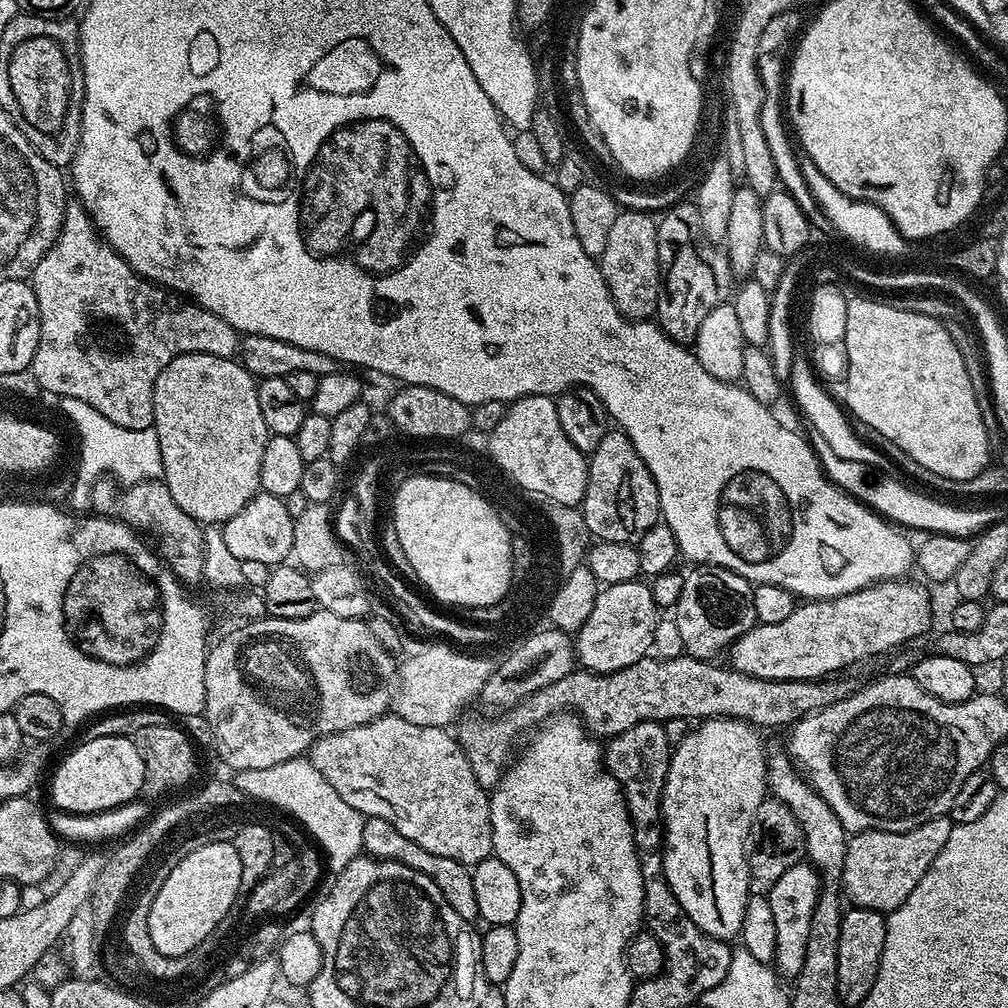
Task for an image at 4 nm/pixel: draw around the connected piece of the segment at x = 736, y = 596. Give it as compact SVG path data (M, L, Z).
M697 564L691 571L684 577L682 598L678 598L674 609L676 632L687 655L715 661L719 652L720 655L727 653L735 640L756 627L754 585L742 578L742 574L734 574L734 570L726 570L722 566Z

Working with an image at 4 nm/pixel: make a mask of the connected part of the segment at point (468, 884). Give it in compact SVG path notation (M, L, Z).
M377 816L367 817L362 826L362 846L367 855L375 860L389 860L390 862L402 862L402 866L410 866L410 870L418 870L426 874L442 890L442 898L450 902L450 907L455 910L463 920L475 921L478 917L478 902L474 899L474 882L470 868L465 864L459 864L453 858L444 858L439 854L430 854L409 838L400 836L398 831L385 818Z

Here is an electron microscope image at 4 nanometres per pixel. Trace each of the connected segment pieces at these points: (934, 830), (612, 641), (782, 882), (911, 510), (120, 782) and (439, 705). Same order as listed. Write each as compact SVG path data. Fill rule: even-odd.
M939 816L909 832L869 830L855 833L848 841L844 859L843 895L847 899L849 896L855 907L885 914L902 906L902 902L910 898L910 890L914 890L914 886L922 882L926 870L930 870L930 862L938 858L938 850L946 846L952 826L948 816Z
M643 579L601 587L594 610L590 610L590 618L586 618L574 633L579 667L586 672L617 672L645 659L649 655L652 635L656 632L656 615L658 609L651 587Z
M801 862L790 866L778 882L768 891L770 911L774 913L774 935L778 937L774 967L781 977L794 978L806 962L806 941L810 939L810 920L814 918L814 906L820 897L822 881L820 873L811 863Z
M811 427L807 429L806 439L812 445L820 464L824 467L825 476L836 487L841 488L849 496L859 500L865 508L871 508L873 512L883 516L893 525L903 526L905 529L921 528L921 533L924 534L972 538L1001 519L1000 512L996 508L962 506L960 511L956 512L960 506L959 503L943 504L942 501L935 500L932 496L923 496L922 493L907 488L902 482L903 479L874 470L874 466L866 466L866 462L854 462L850 458L838 458L838 453L827 444L826 438L822 438L822 434L818 434L818 430Z
M131 736L85 739L52 776L52 804L67 812L101 812L137 799L144 792L142 754Z
M448 642L425 644L428 645L417 656L399 661L394 712L416 726L447 729L451 720L455 721L465 711L463 708L479 697L482 686L493 674L494 664L480 656L467 656L467 651L457 650Z

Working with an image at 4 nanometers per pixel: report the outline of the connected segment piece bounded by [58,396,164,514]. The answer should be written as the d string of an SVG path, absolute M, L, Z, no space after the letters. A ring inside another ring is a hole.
M61 396L58 404L80 435L79 471L76 474L76 484L66 501L67 507L73 513L84 514L89 511L92 503L92 486L101 478L107 477L104 476L107 472L120 486L141 484L144 480L159 480L163 477L162 450L158 446L155 427L146 430L126 430L126 426L114 426L110 418L98 414L94 406L86 406L86 402L78 402L78 398Z

